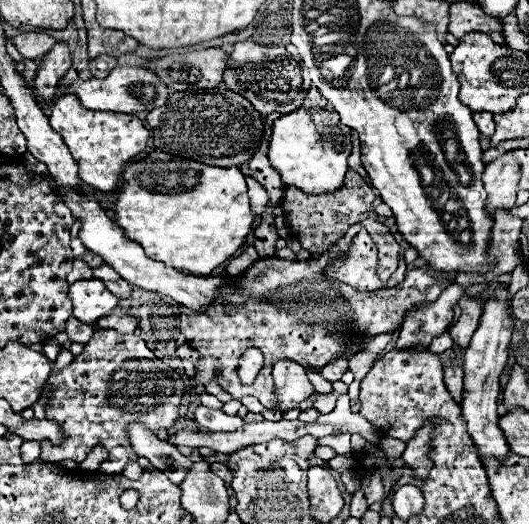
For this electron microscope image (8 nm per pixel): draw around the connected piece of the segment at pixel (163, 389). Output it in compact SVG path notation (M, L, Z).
M97 328L91 342L85 350L61 372L51 372L45 390L51 390L51 400L47 406L47 418L53 418L63 428L65 440L59 446L53 446L49 440L41 442L41 460L45 462L77 462L81 464L95 444L101 444L109 450L109 460L99 468L103 474L121 474L129 462L135 462L135 452L127 438L127 426L131 422L141 422L151 430L171 428L179 416L179 406L183 398L183 380L171 370L163 360L155 358L153 352L145 346L139 336L123 336L117 330Z

